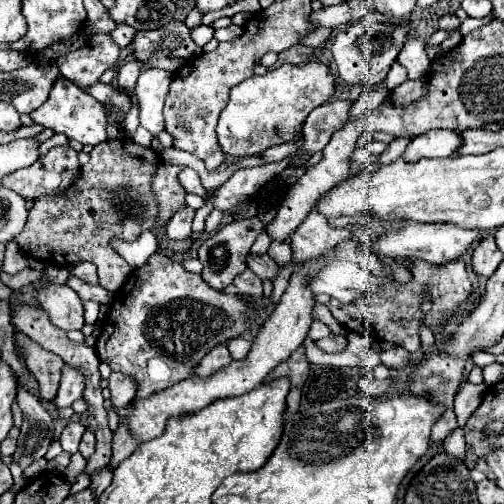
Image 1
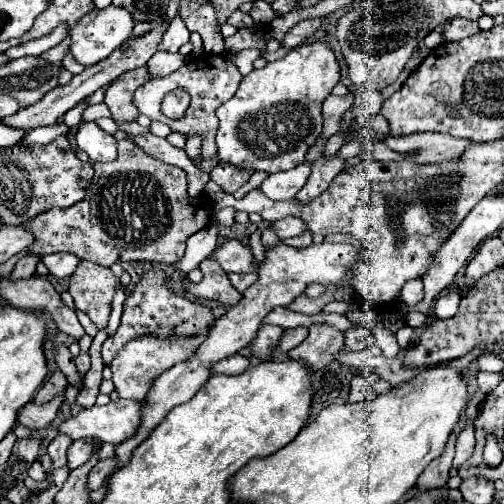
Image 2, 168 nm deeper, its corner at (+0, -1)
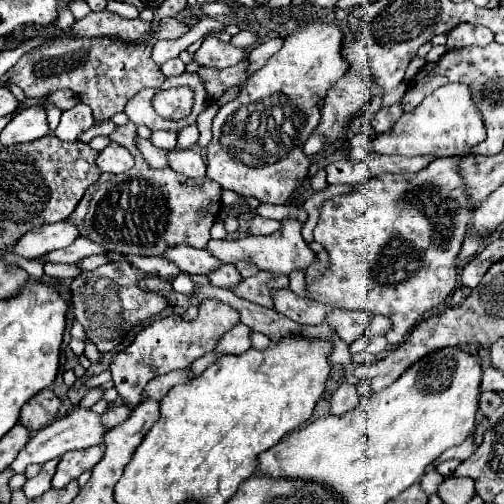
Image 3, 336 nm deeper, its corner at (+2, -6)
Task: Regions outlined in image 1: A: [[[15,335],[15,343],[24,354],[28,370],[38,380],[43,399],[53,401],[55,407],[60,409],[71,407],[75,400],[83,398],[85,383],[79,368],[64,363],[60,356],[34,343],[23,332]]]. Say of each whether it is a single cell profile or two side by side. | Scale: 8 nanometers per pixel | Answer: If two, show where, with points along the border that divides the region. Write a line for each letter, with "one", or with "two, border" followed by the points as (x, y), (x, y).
A: two, border (65, 363), (61, 368), (59, 384), (53, 401)

